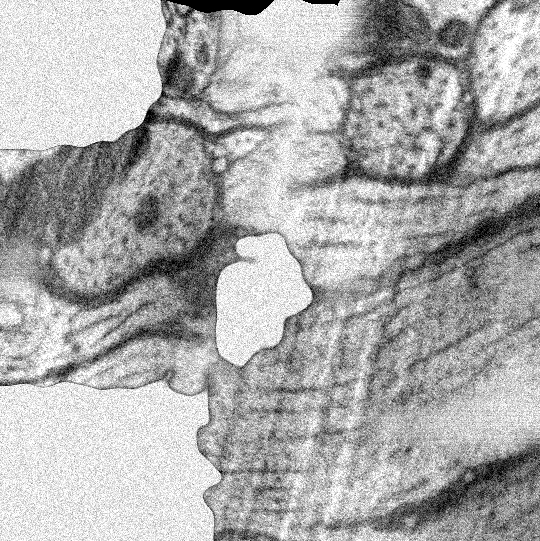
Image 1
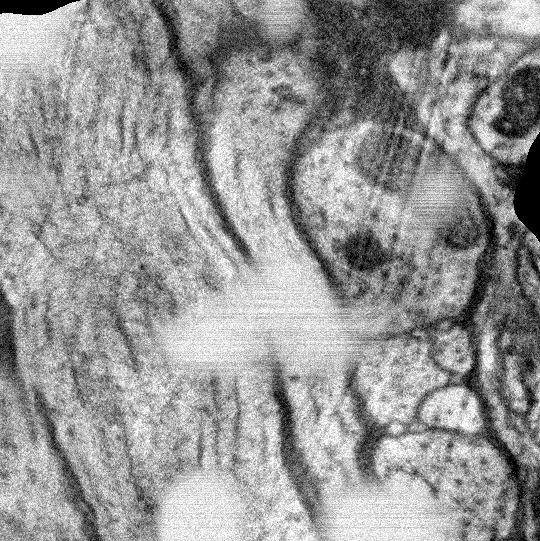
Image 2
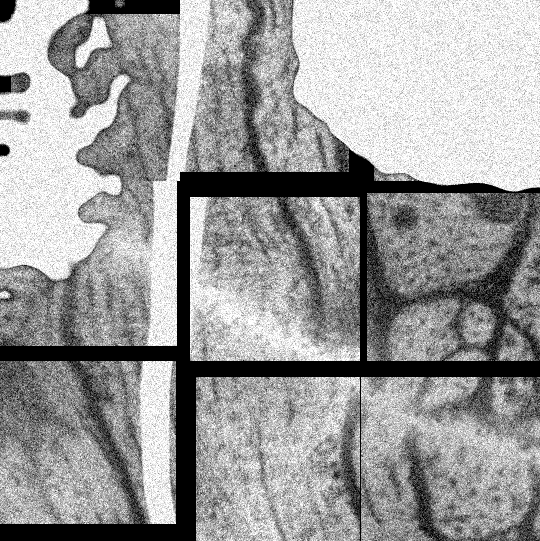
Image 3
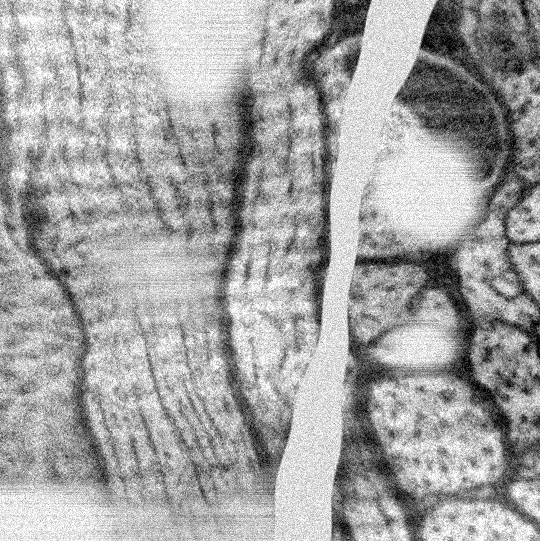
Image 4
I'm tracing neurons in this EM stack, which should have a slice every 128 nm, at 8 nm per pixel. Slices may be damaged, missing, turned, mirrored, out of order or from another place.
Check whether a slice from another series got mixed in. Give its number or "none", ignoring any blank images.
none

